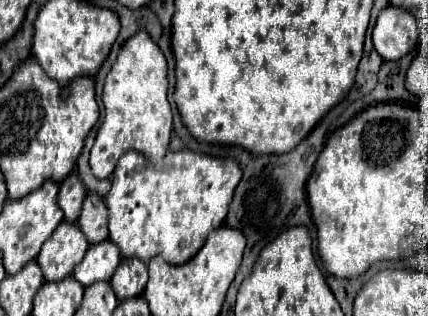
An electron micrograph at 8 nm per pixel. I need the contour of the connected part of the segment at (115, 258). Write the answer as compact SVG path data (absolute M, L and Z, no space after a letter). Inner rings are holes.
M104 240L88 248L84 260L74 268L74 278L84 288L100 280L108 282L118 264L120 264L120 250L110 240Z

